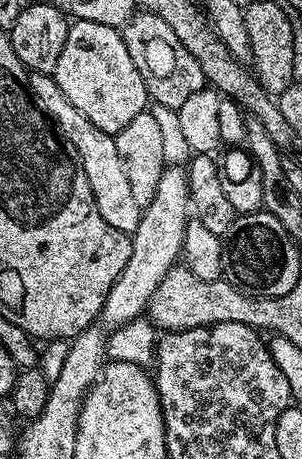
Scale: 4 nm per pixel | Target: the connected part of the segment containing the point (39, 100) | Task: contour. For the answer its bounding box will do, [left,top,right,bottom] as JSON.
[30,73,143,234]

